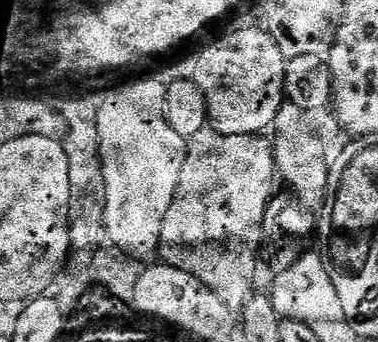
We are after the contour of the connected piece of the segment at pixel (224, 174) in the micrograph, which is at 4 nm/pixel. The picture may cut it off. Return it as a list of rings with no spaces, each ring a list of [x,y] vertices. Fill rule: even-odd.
[[[207,129],[196,133],[186,144],[186,160],[184,169],[180,169],[180,181],[176,185],[176,193],[172,205],[162,222],[160,229],[160,241],[158,242],[158,251],[168,266],[174,266],[176,269],[183,270],[184,273],[190,273],[197,280],[202,281],[204,285],[212,289],[212,293],[220,297],[220,300],[233,309],[241,309],[250,298],[254,287],[254,274],[258,271],[258,247],[263,246],[262,226],[264,225],[264,213],[267,205],[270,204],[272,196],[275,194],[274,179],[276,183],[276,168],[274,166],[274,145],[269,138],[262,135],[222,135],[213,129]]]

